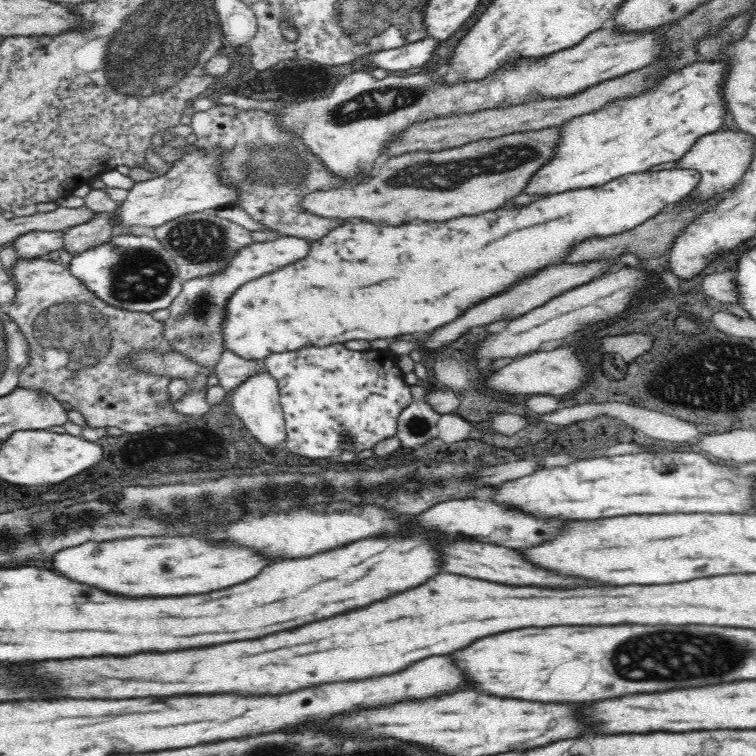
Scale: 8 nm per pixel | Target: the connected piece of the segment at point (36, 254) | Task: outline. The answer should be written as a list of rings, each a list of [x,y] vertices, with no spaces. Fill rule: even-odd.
[[[32,232],[19,236],[11,242],[19,260],[34,260],[47,258],[50,252],[62,249],[64,232]]]

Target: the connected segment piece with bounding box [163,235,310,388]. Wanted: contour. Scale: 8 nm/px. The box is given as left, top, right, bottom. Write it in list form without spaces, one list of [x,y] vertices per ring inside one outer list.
[[[294,235],[270,238],[266,242],[253,242],[250,246],[242,248],[222,274],[183,281],[182,292],[168,308],[169,316],[163,322],[163,337],[173,350],[192,357],[202,365],[200,376],[194,382],[190,381],[192,386],[199,388],[204,386],[207,372],[213,369],[213,364],[218,360],[220,353],[224,352],[221,322],[223,310],[230,296],[243,284],[306,258],[308,252],[310,242]]]

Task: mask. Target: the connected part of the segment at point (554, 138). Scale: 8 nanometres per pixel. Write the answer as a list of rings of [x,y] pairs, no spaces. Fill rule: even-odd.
[[[562,127],[508,133],[496,138],[480,139],[464,146],[440,152],[412,152],[389,159],[377,177],[358,185],[312,192],[304,196],[306,211],[326,218],[360,219],[383,225],[400,226],[412,221],[448,221],[460,216],[476,216],[503,208],[506,202],[518,198],[528,188],[532,176],[556,158],[562,140]]]

